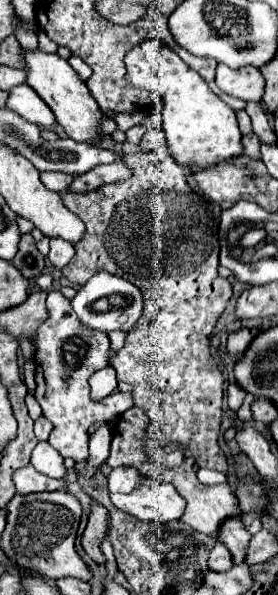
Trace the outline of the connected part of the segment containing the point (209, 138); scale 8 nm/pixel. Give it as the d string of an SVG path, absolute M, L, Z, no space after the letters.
M145 40L137 44L127 53L124 63L125 79L131 86L161 92L165 110L161 111L161 115L146 116L142 124L155 130L165 128L169 152L177 164L185 166L187 170L209 168L243 154L243 134L239 132L235 112L221 98L217 98L209 90L207 82L195 70L185 66L185 62L165 42Z

